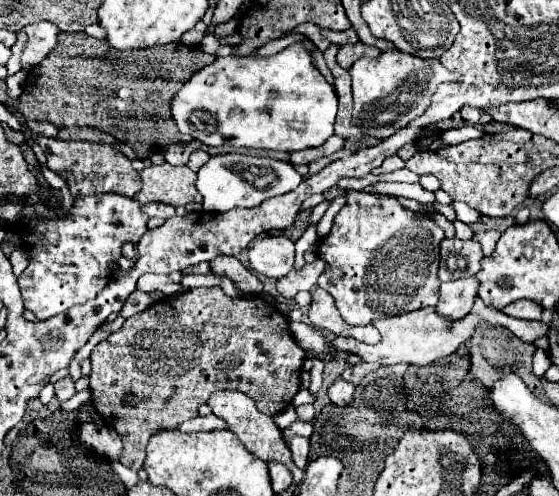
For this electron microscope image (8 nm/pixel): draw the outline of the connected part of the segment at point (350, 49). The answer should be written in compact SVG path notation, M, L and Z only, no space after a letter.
M364 43L344 45L338 49L338 65L342 69L350 69L354 65L354 61L358 61L362 57L376 57L376 55L380 55L380 51L376 47L364 45Z

